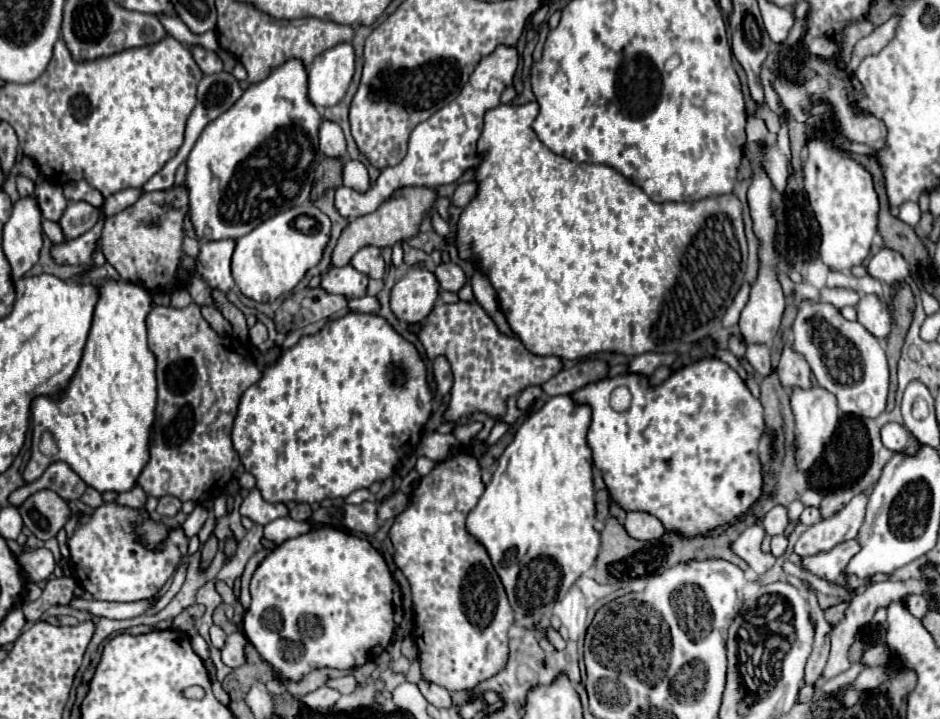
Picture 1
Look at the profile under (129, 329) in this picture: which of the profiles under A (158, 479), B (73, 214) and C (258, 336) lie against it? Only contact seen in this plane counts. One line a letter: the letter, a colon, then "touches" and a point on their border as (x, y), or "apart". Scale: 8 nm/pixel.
A: touches (156, 391)
B: apart
C: apart

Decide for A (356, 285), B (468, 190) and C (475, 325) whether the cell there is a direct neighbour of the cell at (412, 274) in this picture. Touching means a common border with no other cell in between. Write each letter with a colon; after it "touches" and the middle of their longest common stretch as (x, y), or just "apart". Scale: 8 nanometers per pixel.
A: apart
B: apart
C: touches (430, 311)

